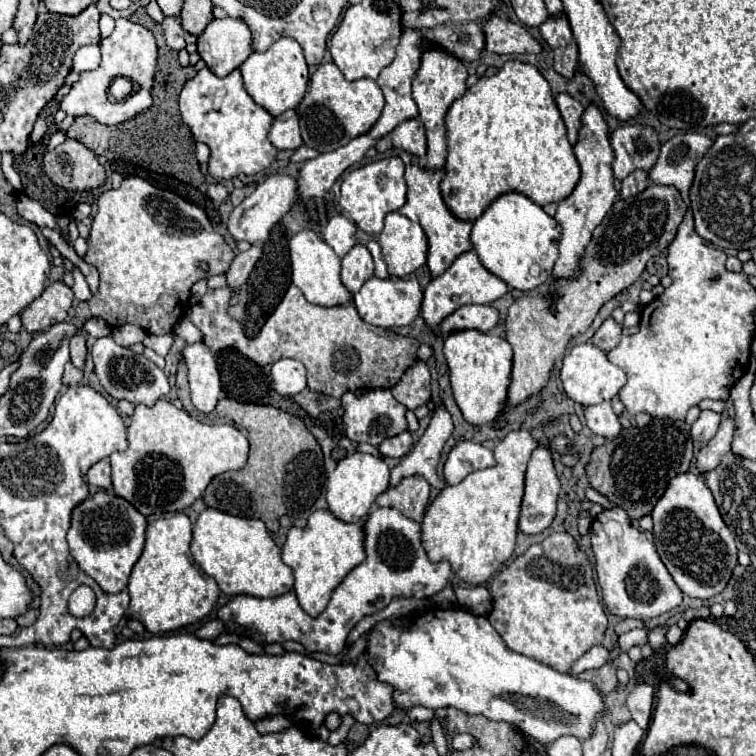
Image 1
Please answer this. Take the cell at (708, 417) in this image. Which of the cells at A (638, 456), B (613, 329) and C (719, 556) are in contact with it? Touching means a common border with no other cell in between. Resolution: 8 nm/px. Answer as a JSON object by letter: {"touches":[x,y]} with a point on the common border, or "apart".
{"A":{"touches":[691,434]},"B":"apart","C":"apart"}

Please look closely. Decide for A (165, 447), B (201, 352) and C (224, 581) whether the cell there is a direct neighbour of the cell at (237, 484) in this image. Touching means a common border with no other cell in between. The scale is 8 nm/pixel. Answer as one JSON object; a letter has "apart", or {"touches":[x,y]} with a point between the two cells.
{"A":{"touches":[234,470]},"B":{"touches":[216,405]},"C":{"touches":[244,517]}}

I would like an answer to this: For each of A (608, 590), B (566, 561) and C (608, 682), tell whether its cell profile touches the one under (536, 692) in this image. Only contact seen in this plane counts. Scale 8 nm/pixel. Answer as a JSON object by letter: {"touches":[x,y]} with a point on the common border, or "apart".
{"A":"apart","B":{"touches":[521,652]},"C":{"touches":[590,682]}}

